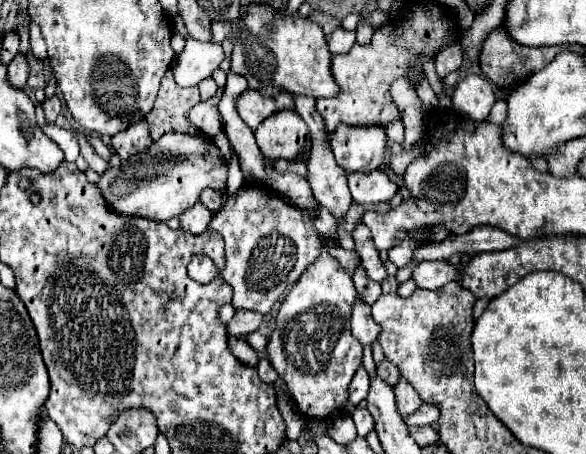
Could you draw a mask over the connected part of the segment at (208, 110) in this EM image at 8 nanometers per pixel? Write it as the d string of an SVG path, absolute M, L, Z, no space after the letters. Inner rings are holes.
M219 90L217 96L213 96L211 100L199 102L199 104L193 106L193 108L189 110L189 114L187 114L187 120L189 120L193 126L197 126L197 128L201 128L203 132L207 132L209 136L219 134L219 130L221 130L221 128L219 128L219 108L217 108L221 96L223 96L223 90Z

